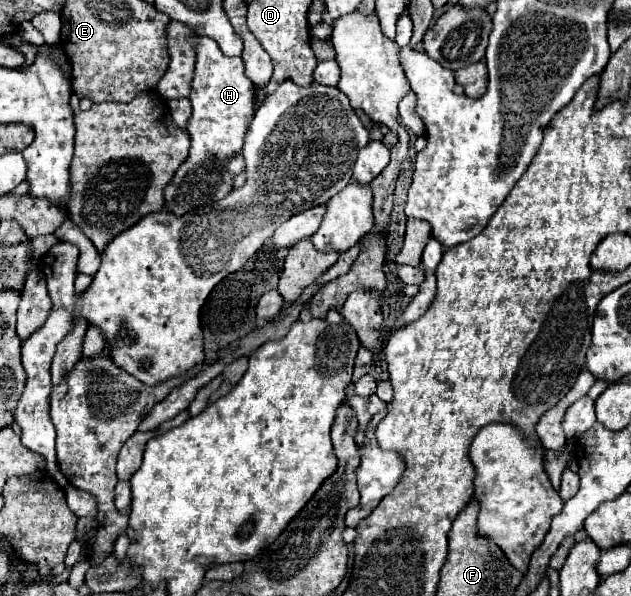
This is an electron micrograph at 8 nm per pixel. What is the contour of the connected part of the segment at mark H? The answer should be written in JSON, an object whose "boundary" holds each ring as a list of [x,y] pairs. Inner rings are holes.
{"boundary":[[[192,36],[196,54],[196,70],[192,78],[192,116],[188,120],[188,134],[192,140],[190,156],[176,170],[174,178],[164,190],[166,210],[182,216],[198,206],[222,200],[232,192],[232,180],[246,170],[242,146],[244,134],[254,116],[256,88],[244,74],[244,60],[222,54],[218,44],[206,36]]]}

